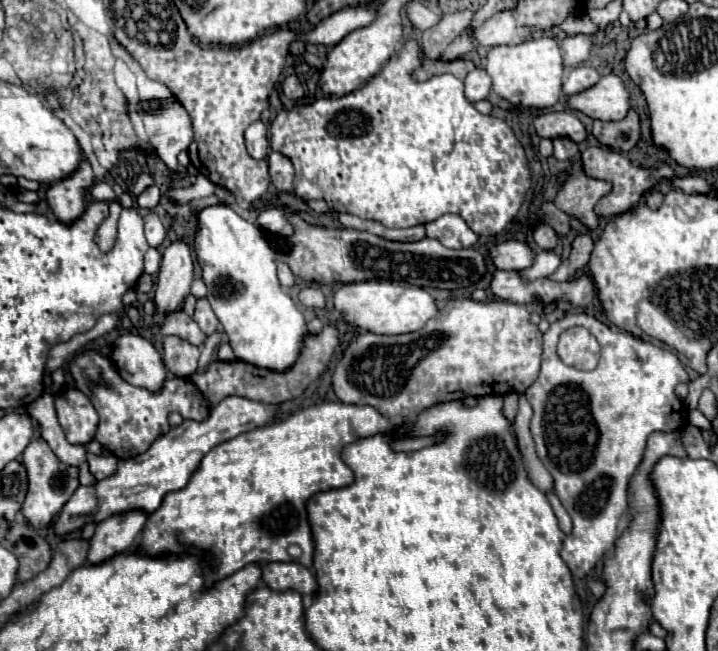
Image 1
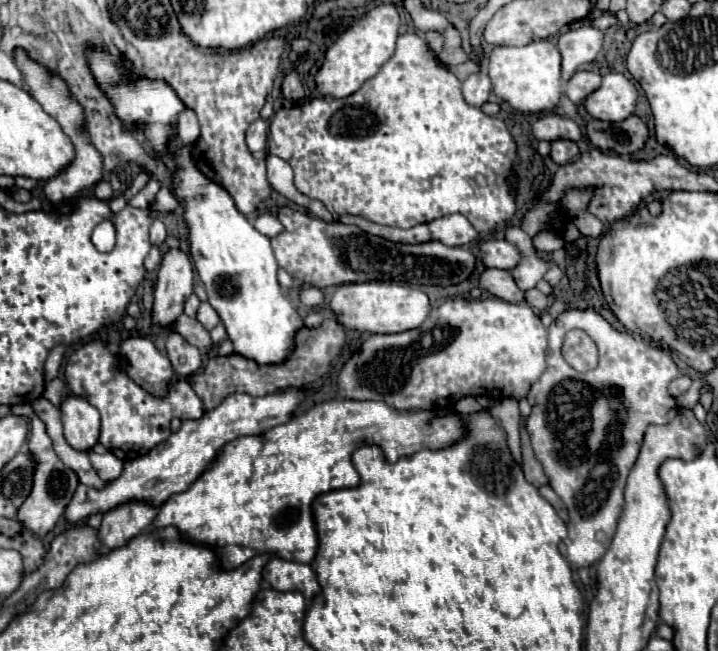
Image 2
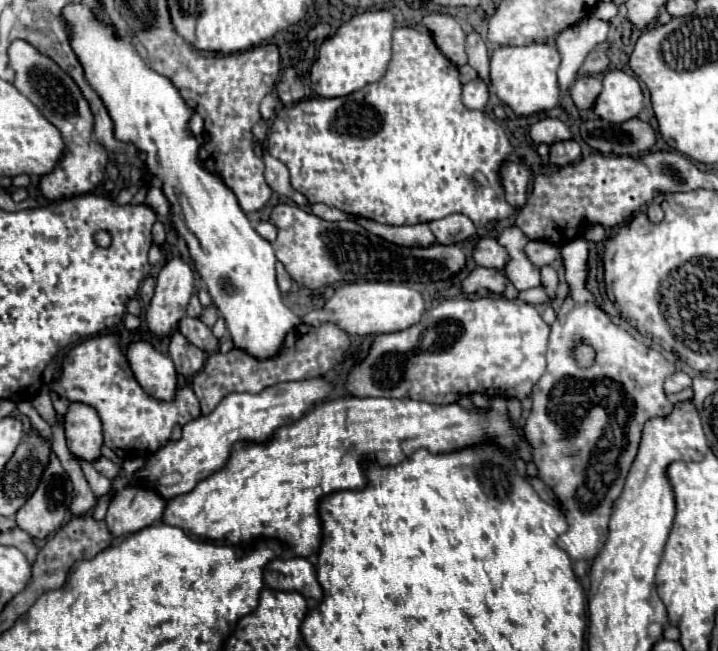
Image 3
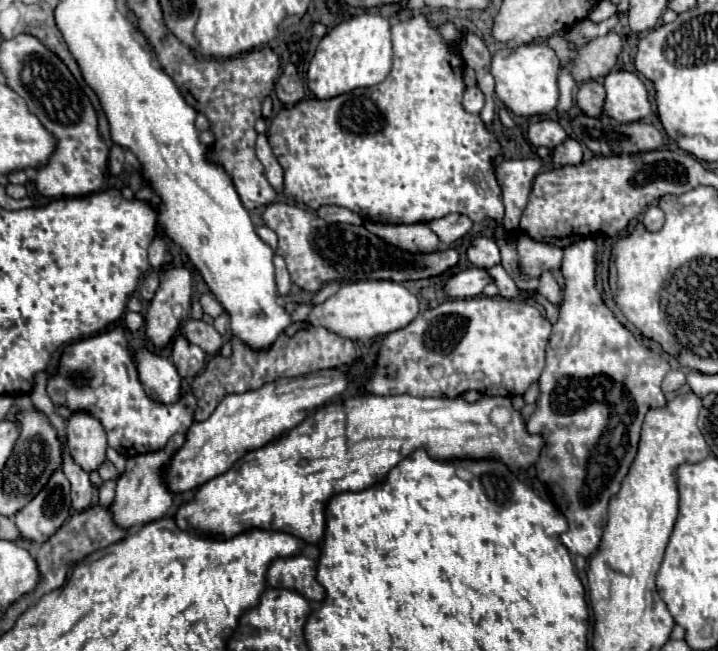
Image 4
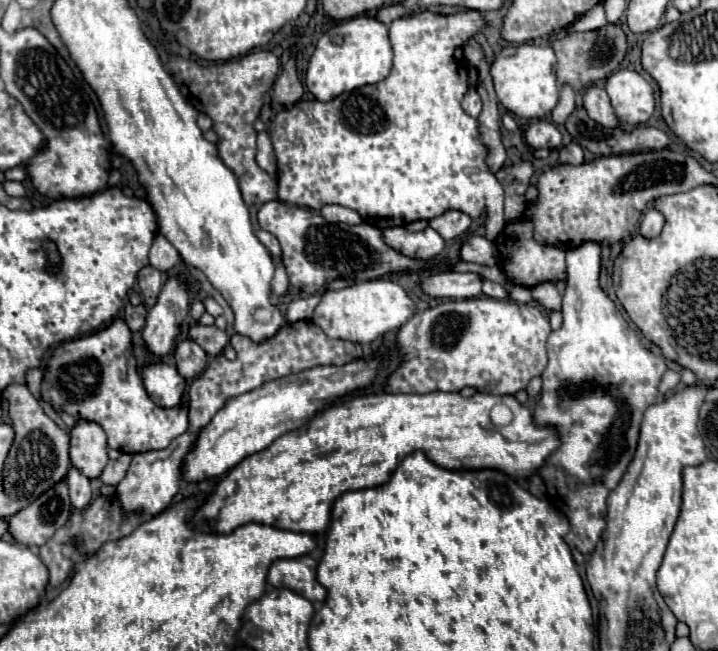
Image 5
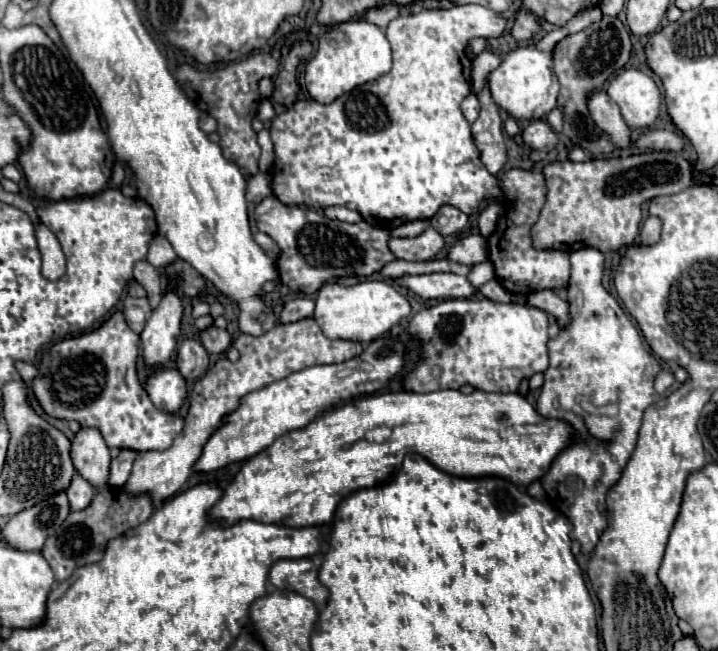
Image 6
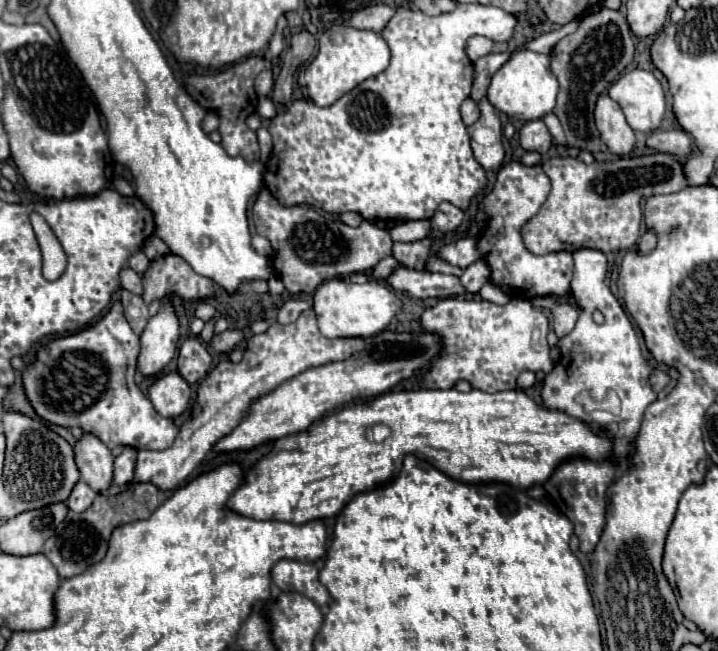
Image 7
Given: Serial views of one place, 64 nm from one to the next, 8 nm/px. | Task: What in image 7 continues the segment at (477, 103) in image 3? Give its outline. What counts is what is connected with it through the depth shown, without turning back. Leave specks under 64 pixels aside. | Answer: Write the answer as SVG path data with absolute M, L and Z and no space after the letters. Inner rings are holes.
M464 100L464 104L462 104L462 108L460 108L460 114L462 114L462 120L464 120L464 124L466 126L472 126L476 120L478 120L478 116L480 116L480 110L478 110L478 104L474 102L474 100Z

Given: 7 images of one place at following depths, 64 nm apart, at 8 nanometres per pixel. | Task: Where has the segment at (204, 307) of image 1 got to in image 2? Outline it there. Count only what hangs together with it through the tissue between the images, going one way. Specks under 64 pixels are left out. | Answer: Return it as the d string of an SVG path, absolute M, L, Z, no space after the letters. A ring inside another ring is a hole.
M202 302L200 310L198 310L198 320L200 320L200 324L206 330L212 330L220 322L220 316L218 316L218 312L208 302Z

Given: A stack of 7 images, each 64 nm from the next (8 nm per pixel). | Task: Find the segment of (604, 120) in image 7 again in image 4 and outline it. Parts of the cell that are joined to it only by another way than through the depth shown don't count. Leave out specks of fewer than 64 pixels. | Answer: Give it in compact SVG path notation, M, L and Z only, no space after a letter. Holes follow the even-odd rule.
M596 80L580 84L578 94L576 94L576 102L580 110L592 118L600 118L604 114L604 98L606 98L604 86Z

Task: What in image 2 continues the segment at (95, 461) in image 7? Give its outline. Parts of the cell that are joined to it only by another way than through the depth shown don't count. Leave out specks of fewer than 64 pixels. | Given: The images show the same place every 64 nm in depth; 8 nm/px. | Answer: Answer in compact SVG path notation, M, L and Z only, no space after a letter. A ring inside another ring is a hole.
M68 396L62 404L64 438L74 450L90 452L98 444L100 436L100 414L88 404L88 400L78 396Z

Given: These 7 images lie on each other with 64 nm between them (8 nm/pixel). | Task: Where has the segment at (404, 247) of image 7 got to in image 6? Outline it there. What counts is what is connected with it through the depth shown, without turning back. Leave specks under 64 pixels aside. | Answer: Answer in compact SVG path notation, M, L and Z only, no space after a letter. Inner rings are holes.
M428 228L424 234L416 238L392 238L390 240L390 250L394 252L394 256L400 260L408 260L408 262L430 260L440 252L442 246L444 246L444 240L434 228Z

